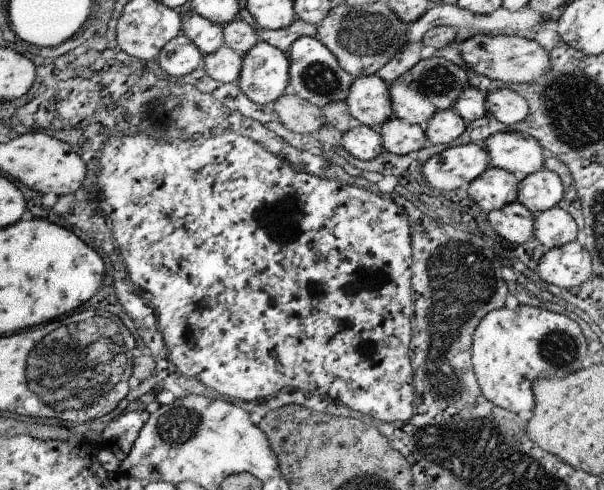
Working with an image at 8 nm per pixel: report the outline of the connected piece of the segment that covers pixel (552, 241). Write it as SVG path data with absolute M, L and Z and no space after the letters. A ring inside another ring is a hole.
M563 204L536 214L533 236L549 249L564 246L581 238L574 218Z

